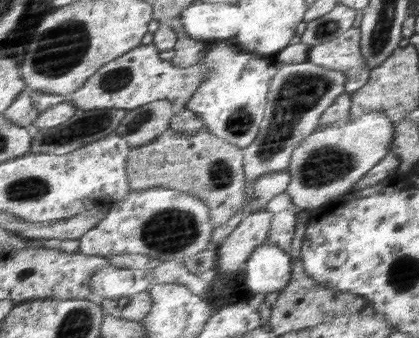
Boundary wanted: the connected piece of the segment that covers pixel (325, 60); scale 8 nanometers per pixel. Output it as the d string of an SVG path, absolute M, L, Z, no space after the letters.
M352 28L327 43L310 48L308 61L323 67L352 73L352 80L345 83L345 93L359 91L369 73L362 55L361 30Z

